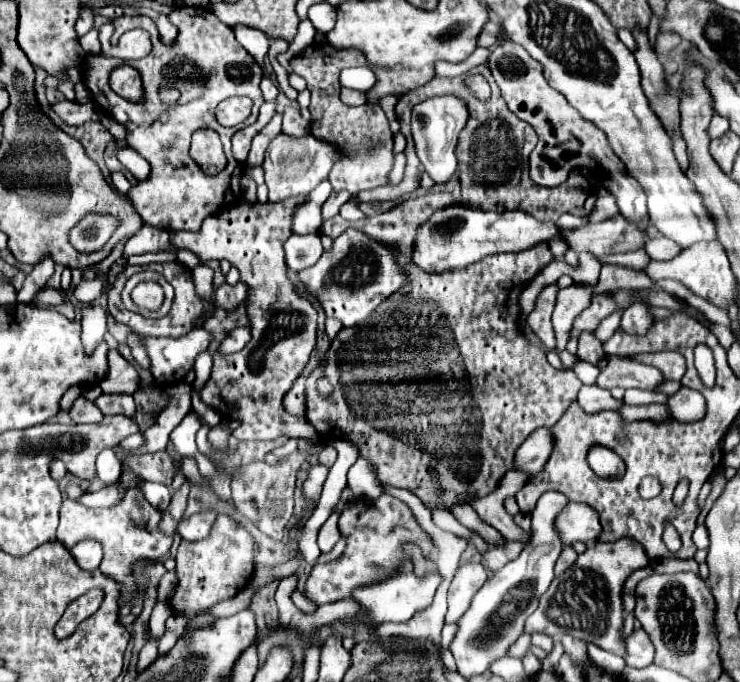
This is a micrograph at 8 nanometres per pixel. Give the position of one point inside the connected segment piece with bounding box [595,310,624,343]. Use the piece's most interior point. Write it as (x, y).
(607, 327)

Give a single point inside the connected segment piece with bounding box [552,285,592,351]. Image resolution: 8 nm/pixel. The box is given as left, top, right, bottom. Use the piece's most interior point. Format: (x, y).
(572, 300)

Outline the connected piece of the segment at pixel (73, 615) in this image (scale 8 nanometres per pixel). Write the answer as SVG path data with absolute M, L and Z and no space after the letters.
M94 587L90 591L86 591L84 595L80 595L78 599L74 599L64 615L60 617L58 625L56 625L56 639L66 639L74 633L74 629L78 627L78 623L82 623L86 617L90 617L102 603L102 597L104 597L104 589L100 587Z

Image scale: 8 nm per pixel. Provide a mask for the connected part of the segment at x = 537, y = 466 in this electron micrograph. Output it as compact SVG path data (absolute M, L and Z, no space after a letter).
M536 429L518 447L518 451L514 455L514 467L518 471L526 471L530 475L530 479L532 479L544 469L544 465L546 465L546 461L550 457L550 449L552 449L550 431L548 429Z

